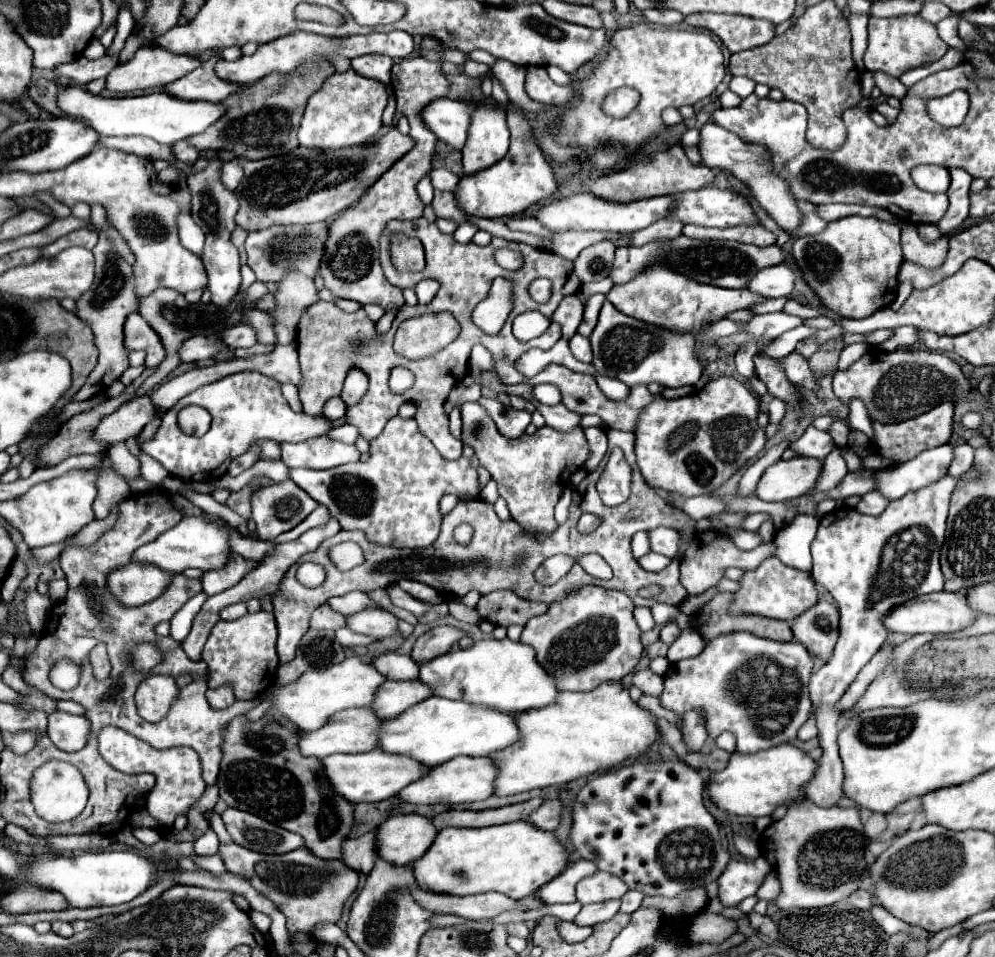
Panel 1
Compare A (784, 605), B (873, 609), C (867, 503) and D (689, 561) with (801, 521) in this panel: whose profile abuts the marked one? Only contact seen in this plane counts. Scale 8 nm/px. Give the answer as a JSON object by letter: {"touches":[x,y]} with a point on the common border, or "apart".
{"A":{"touches":[790,566]},"B":{"touches":[811,544]},"C":"apart","D":{"touches":[774,548]}}

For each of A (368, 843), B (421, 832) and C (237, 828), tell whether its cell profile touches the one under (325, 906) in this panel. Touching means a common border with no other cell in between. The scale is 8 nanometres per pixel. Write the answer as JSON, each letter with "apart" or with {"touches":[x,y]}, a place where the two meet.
{"A":{"touches":[349,865]},"B":"apart","C":{"touches":[264,852]}}

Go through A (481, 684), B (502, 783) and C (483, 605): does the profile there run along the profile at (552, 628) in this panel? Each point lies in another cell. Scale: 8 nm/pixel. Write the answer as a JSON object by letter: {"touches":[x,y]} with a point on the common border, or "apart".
{"A":{"touches":[542,664]},"B":{"touches":[590,690]},"C":{"touches":[536,616]}}

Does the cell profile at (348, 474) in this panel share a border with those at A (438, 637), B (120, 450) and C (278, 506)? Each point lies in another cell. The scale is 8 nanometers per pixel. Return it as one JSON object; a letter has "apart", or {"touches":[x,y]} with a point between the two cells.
{"A":"apart","B":"apart","C":{"touches":[304,491]}}

